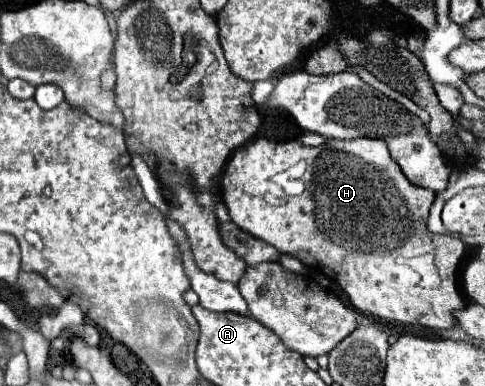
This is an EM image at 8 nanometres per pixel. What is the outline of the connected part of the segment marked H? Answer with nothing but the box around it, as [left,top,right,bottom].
[220,139,466,329]

